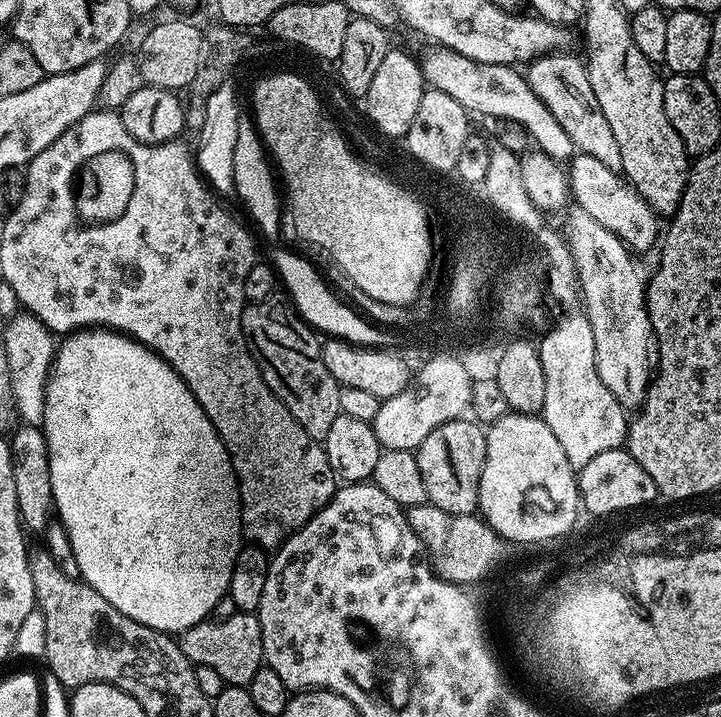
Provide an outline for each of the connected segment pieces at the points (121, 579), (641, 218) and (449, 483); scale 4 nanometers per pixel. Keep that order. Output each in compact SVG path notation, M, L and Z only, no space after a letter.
M76 330L71 334L65 335L61 340L64 341L62 341L61 344L59 341L58 347L55 349L52 371L48 377L48 389L44 391L44 422L42 427L44 430L44 437L48 440L48 453L50 454L50 482L52 483L54 508L58 513L60 523L64 525L66 534L70 538L70 546L74 550L74 558L78 562L80 576L84 583L89 584L94 590L98 590L98 594L102 594L102 598L106 598L106 602L110 602L110 606L114 606L122 614L134 618L139 624L145 624L146 626L155 628L157 632L165 634L182 633L190 626L199 624L201 620L209 619L209 617L213 615L216 604L226 595L228 587L230 586L230 578L232 577L232 571L234 570L234 562L238 558L238 554L242 547L240 487L236 485L236 472L232 469L230 454L226 450L222 438L216 433L216 427L210 422L206 410L202 410L198 398L194 398L190 386L186 386L184 379L182 379L182 377L178 375L170 365L168 365L168 361L165 360L164 357L152 351L152 349L147 348L145 344L132 339L131 336L119 330Z
M575 153L570 160L570 165L567 177L573 201L577 205L604 228L610 229L620 237L633 251L642 252L655 242L659 222L657 213L653 212L633 189L621 181L617 173L603 166L598 159L584 153Z
M471 418L447 420L426 434L415 453L422 482L426 482L427 503L459 516L470 516L477 511L487 441L485 429Z

